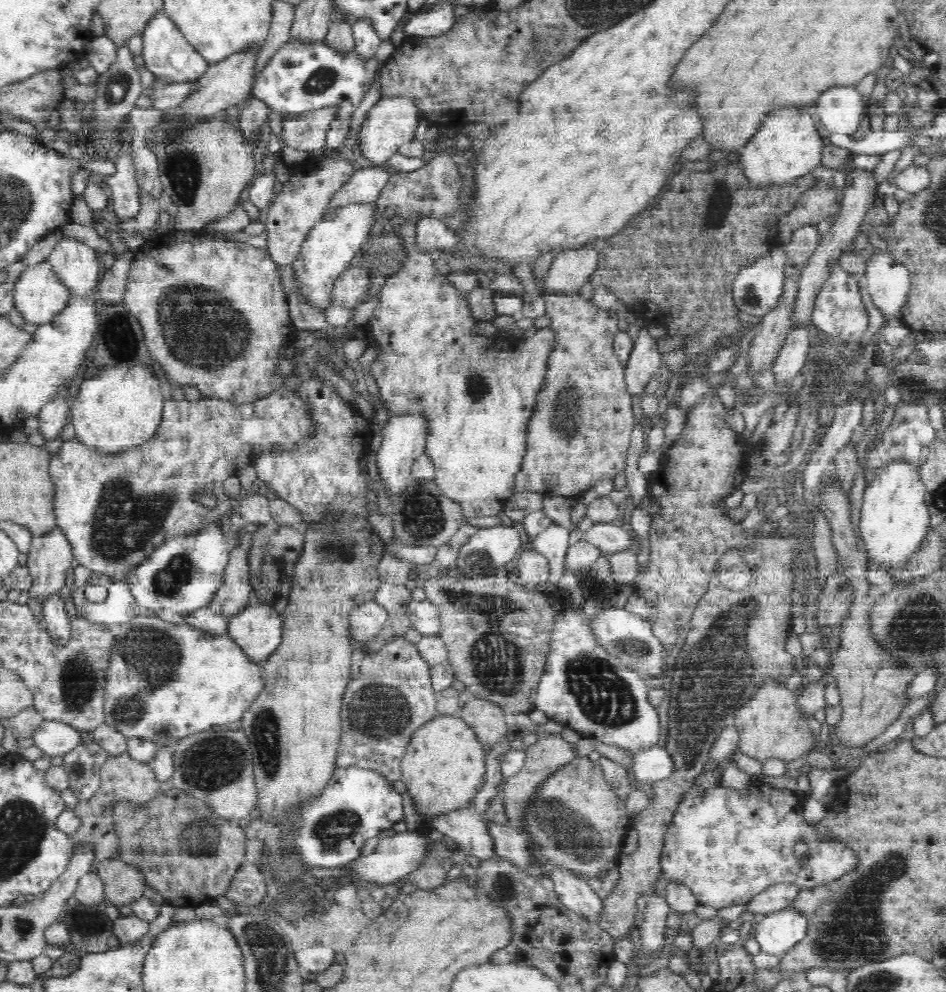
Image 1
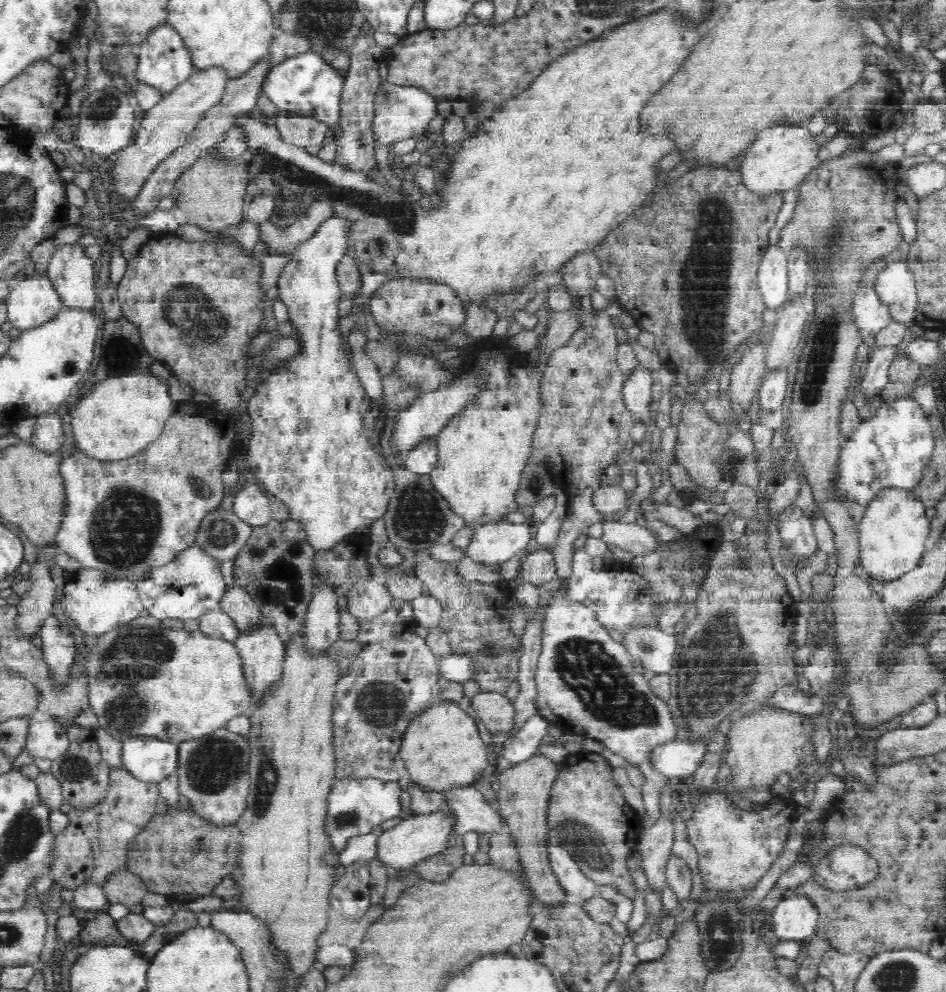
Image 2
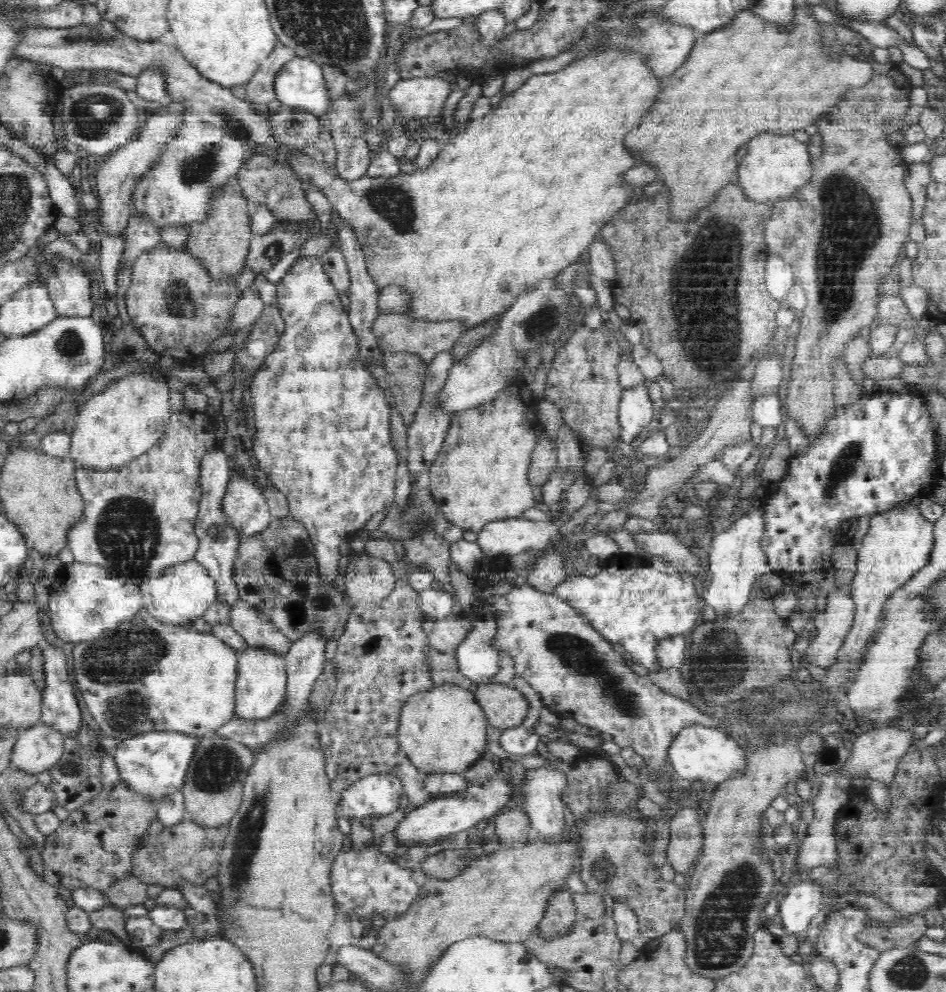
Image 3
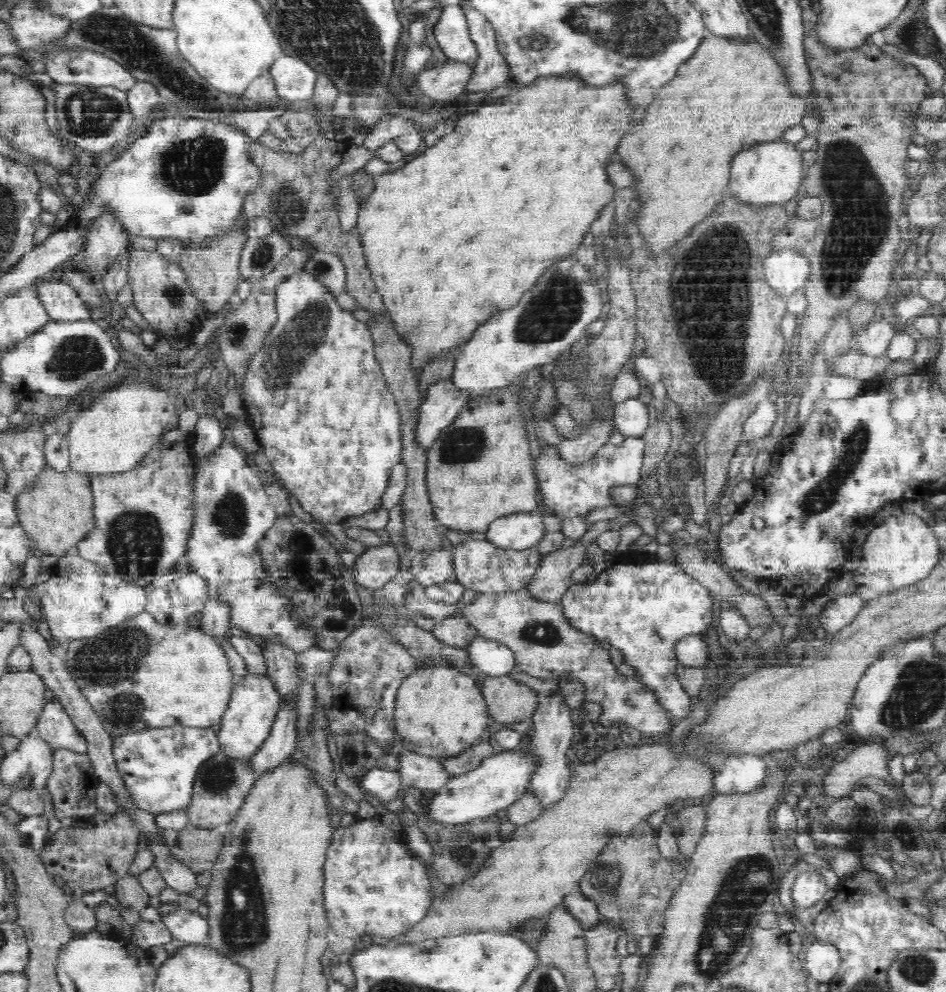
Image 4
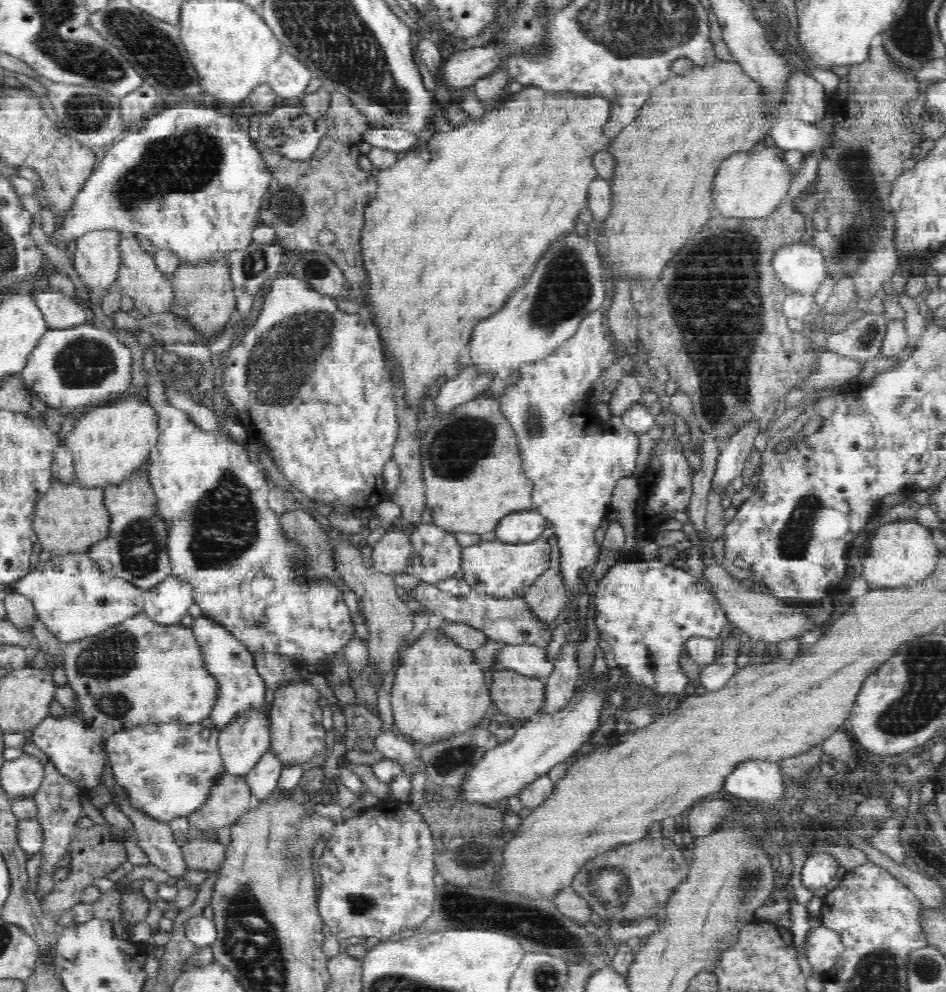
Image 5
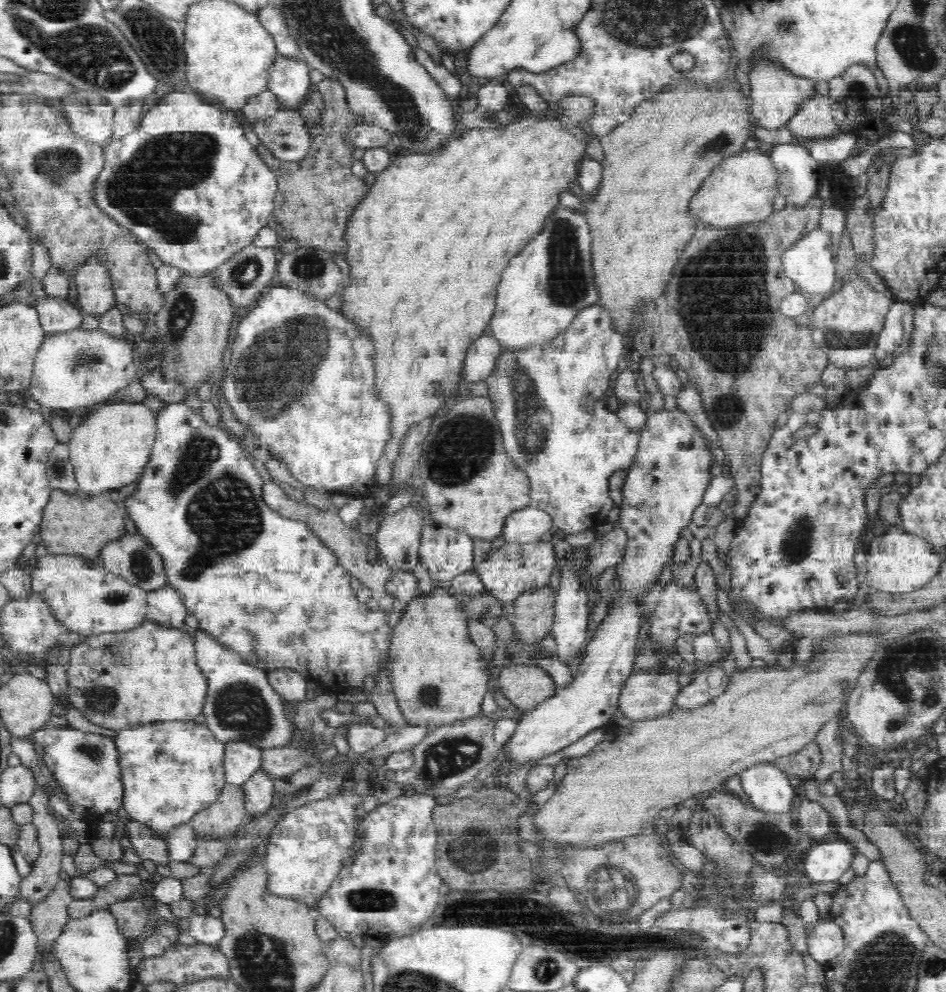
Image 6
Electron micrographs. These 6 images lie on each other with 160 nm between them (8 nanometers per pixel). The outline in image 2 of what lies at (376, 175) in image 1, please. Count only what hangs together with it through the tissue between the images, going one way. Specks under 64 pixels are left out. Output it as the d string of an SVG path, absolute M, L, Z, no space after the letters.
M328 201L312 202L301 216L286 228L271 221L263 222L259 230L258 243L264 244L262 256L290 256L298 246L314 237L325 220L332 217Z

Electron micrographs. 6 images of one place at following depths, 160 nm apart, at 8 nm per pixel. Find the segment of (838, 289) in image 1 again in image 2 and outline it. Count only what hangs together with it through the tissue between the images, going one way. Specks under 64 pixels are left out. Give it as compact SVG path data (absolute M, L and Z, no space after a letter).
M860 287L855 292L853 315L862 332L877 333L892 321L890 307L872 287Z

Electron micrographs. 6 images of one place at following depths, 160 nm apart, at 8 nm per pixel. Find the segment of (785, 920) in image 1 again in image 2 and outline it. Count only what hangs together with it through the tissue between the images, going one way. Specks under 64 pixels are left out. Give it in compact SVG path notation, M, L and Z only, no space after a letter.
M791 890L774 906L771 936L777 940L808 940L818 931L819 911L807 895Z

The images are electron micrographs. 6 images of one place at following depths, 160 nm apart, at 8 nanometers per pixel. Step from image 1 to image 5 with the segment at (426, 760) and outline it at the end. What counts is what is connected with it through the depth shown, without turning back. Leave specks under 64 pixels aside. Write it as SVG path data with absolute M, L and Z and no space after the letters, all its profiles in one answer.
M444 624L438 630L424 630L408 648L401 650L391 688L394 724L418 744L430 744L452 732L475 728L490 706L489 682L474 651L447 636Z

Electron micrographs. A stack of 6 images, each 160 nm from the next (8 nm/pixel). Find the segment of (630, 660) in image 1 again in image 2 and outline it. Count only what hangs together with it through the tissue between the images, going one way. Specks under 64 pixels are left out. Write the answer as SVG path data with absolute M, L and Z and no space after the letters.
M636 629L623 640L626 649L645 669L668 673L678 658L678 638L658 629Z

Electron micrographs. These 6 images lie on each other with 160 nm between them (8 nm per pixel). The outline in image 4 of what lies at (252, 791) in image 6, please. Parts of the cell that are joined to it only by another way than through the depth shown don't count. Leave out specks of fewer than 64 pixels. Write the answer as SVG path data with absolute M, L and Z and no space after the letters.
M288 705L279 707L270 736L249 760L251 773L257 779L281 767L298 746L294 735L295 713Z

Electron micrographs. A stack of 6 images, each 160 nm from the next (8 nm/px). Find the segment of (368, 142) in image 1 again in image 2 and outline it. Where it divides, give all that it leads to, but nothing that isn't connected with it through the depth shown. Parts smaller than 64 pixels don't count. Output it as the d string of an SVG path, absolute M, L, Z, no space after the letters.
M382 83L375 97L375 117L373 127L375 138L386 145L402 138L422 140L430 121L437 115L436 96L417 85Z

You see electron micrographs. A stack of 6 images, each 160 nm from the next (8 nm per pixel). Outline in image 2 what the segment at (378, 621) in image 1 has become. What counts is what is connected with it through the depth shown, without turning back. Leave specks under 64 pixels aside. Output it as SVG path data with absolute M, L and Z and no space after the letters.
M374 576L361 579L348 588L347 608L359 620L376 616L386 610L386 606L393 600L389 584L379 582Z

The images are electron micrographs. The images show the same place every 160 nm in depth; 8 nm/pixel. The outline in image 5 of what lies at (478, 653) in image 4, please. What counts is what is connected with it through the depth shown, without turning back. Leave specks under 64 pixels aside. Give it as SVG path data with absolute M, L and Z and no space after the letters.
M507 644L499 654L498 667L547 678L554 670L555 663L549 659L545 647L537 644Z

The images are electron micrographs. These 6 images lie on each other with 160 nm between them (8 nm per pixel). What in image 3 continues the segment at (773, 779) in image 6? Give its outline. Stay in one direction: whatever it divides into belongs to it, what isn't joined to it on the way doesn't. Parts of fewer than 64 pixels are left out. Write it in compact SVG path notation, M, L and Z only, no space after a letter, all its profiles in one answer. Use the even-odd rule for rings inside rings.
M638 564L638 566L607 565L600 574L594 578L583 575L576 576L568 582L556 587L553 592L582 616L582 620L588 623L588 627L599 632L607 641L612 644L619 642L624 650L630 652L634 663L641 664L648 669L649 674L660 672L663 666L660 664L657 646L661 640L669 639L693 630L696 622L701 620L700 597L701 590L698 590L696 578L684 572L658 572L652 564ZM689 723L677 734L668 751L669 760L675 769L675 777L691 782L725 782L740 778L749 769L747 749L740 747L728 733L716 728L707 728L698 723Z

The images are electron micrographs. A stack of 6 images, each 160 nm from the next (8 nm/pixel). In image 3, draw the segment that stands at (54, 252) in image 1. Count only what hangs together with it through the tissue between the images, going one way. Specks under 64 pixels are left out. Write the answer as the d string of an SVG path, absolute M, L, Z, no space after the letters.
M80 265L52 272L45 280L45 285L59 317L90 316L93 308L90 280Z

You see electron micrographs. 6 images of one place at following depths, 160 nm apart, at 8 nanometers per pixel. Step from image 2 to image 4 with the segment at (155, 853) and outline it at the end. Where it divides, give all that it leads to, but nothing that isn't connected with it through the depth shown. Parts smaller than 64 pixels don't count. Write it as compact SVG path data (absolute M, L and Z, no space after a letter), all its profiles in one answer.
M188 826L179 831L178 844L171 851L201 876L201 871L211 869L223 847L222 829L196 829Z

